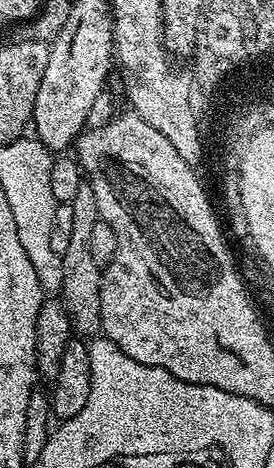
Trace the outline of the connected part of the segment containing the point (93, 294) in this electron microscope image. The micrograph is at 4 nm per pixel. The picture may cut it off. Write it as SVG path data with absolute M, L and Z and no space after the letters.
M81 181L79 192L75 192L75 200L68 203L71 208L71 240L67 244L67 252L63 252L63 284L59 291L59 301L65 307L65 315L69 318L70 327L81 334L98 333L101 330L101 291L102 267L95 264L91 257L91 232L95 224L101 221L99 204L95 204L95 192L88 181Z

